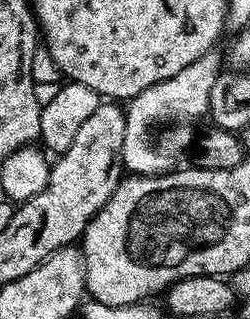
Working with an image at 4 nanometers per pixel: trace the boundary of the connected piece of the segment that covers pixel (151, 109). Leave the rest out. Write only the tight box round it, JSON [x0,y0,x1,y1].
[122,49,224,175]

